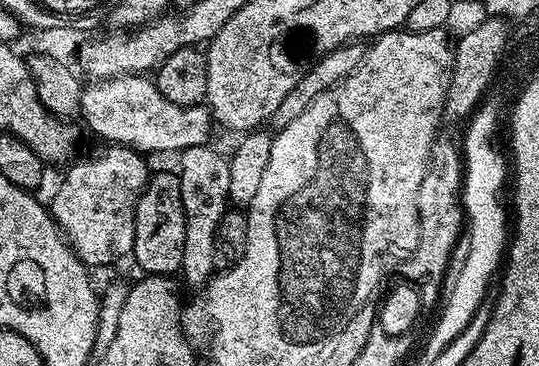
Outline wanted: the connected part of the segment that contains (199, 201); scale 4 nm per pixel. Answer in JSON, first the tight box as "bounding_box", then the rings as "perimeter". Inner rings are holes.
{"bounding_box":[177,146,229,288],"perimeter":[[[214,146],[190,147],[178,152],[179,167],[177,174],[181,185],[181,205],[185,209],[185,253],[183,254],[183,266],[181,276],[191,287],[206,288],[217,271],[215,258],[215,238],[217,237],[217,225],[221,225],[221,217],[229,210],[229,165],[224,156],[219,156],[214,151]]]}

